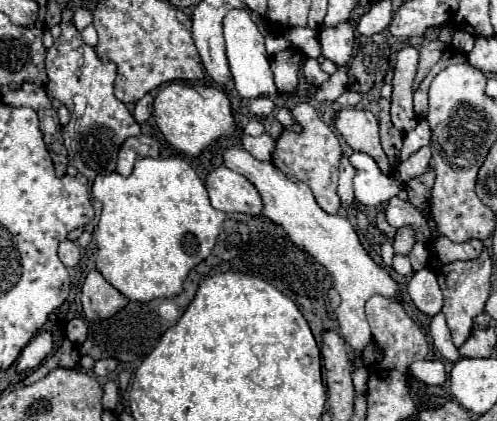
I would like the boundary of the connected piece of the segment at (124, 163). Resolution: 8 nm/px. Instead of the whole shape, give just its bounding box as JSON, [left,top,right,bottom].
[117,137,159,175]

